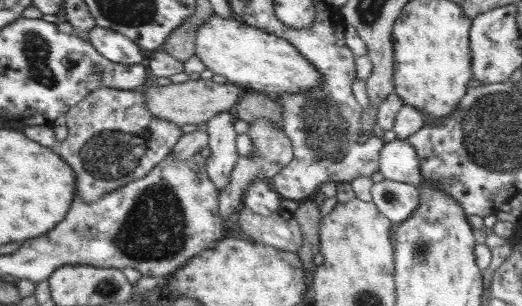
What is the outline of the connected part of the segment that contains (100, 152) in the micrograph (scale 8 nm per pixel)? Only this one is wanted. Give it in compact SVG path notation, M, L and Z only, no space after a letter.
M100 86L82 98L82 101L74 107L71 107L65 117L68 135L60 145L56 146L53 153L64 158L74 170L76 189L84 203L94 203L102 195L116 191L118 187L124 187L126 183L148 175L153 167L156 167L171 154L174 145L178 143L183 133L178 125L164 119L158 119L146 109L146 99L140 89L117 90L113 87Z

